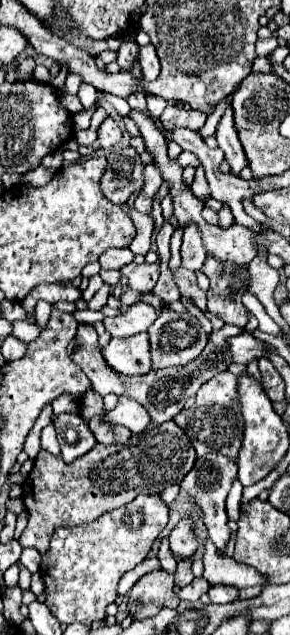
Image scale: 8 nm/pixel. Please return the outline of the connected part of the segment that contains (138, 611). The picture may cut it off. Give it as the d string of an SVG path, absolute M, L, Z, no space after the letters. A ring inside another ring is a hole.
M157 569L143 575L129 593L129 613L135 619L157 615L163 607L175 609L179 605L179 597L173 591L173 575Z

